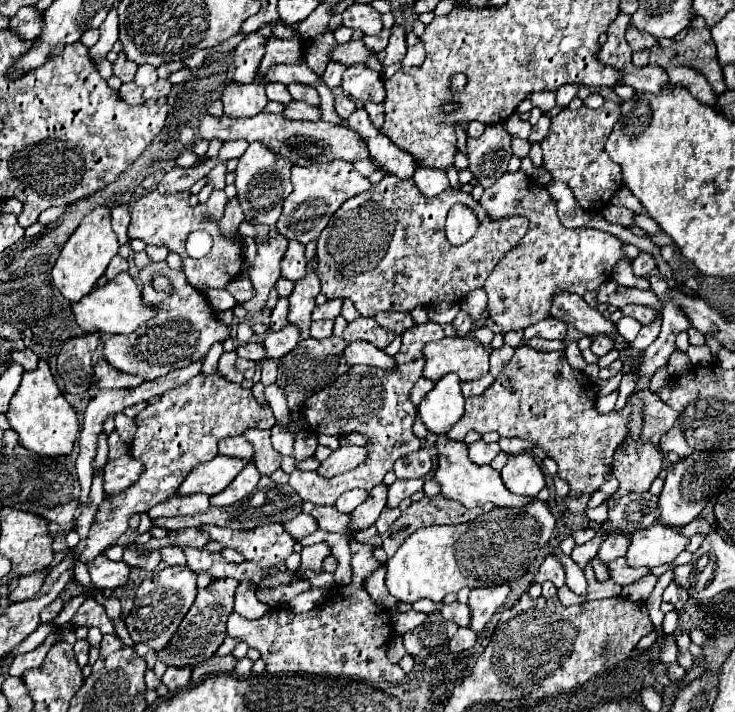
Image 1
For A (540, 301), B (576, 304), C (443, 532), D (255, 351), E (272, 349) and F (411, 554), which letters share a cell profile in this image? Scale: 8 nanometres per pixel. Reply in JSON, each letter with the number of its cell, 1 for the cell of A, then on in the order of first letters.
{"A":1,"B":2,"C":3,"D":4,"E":5,"F":3}

